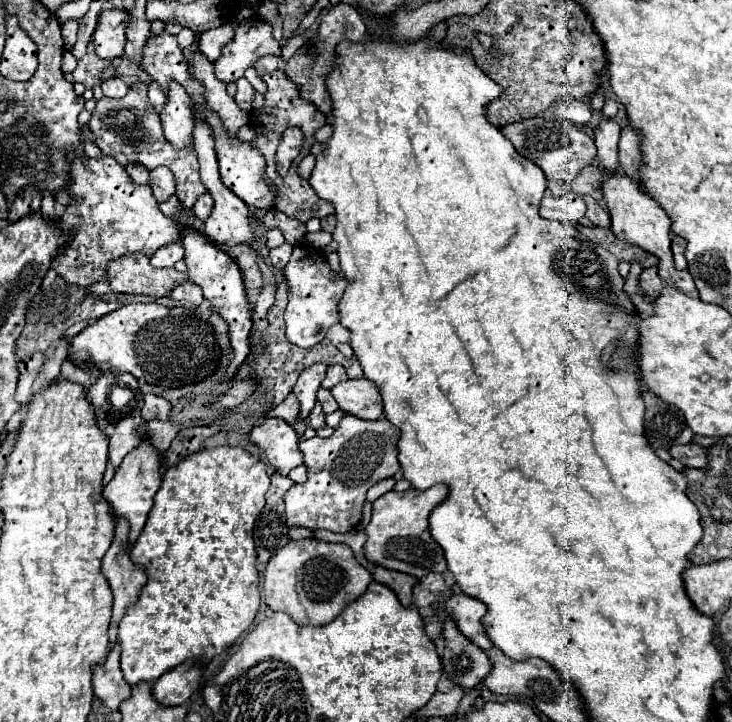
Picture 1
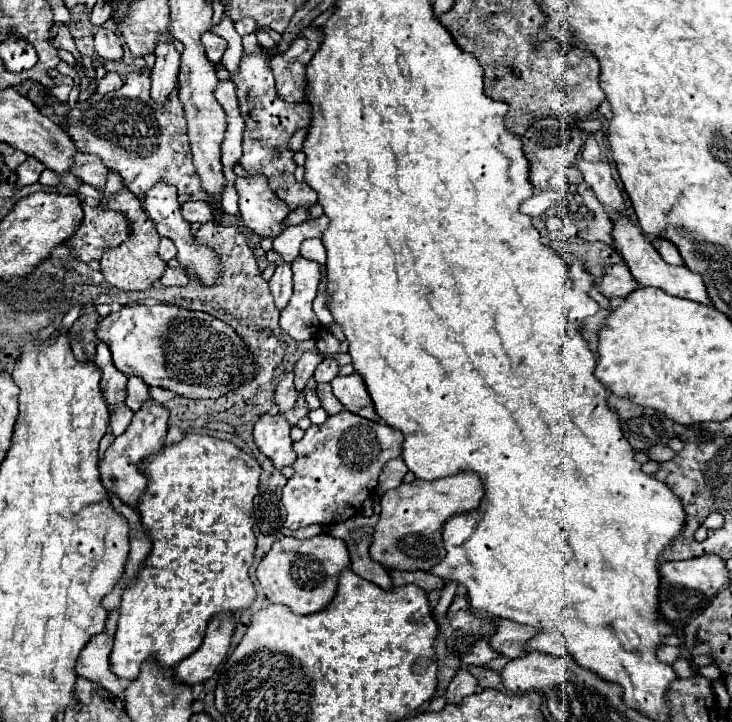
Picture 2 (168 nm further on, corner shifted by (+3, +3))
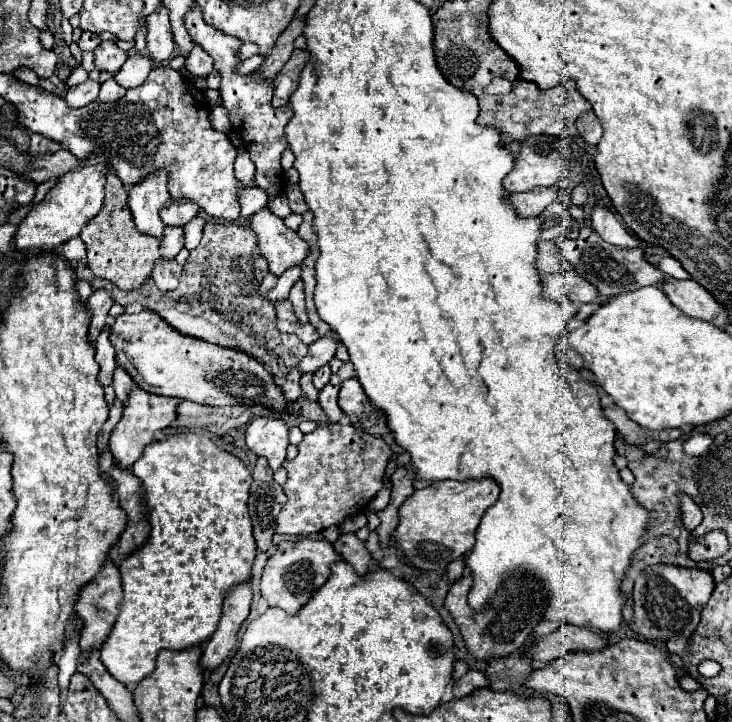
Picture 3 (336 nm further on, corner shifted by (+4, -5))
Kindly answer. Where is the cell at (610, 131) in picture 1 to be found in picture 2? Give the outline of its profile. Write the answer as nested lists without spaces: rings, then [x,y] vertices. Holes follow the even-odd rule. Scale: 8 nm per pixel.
[[[581,159],[577,167],[583,171],[585,183],[591,185],[595,197],[605,205],[609,213],[625,213],[625,203],[613,179],[613,171],[609,163],[587,163]]]

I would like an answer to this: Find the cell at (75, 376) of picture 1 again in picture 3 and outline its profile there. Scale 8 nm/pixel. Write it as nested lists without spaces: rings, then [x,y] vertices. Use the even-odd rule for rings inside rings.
[[[96,291],[86,301],[86,307],[90,311],[90,329],[88,329],[88,341],[96,343],[96,337],[108,323],[108,311],[114,305],[112,297],[106,291]]]

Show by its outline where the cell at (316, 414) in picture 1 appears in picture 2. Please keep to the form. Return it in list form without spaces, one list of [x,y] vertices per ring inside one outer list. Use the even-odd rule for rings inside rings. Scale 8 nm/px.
[[[313,377],[307,381],[307,385],[305,385],[305,389],[303,389],[303,397],[305,397],[305,401],[307,401],[307,405],[309,405],[311,409],[317,409],[317,407],[319,407],[319,399],[317,399],[317,381],[315,381]]]

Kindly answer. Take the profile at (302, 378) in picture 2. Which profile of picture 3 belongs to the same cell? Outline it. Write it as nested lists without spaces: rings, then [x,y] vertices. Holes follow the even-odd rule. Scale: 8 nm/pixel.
[[[332,335],[328,337],[320,337],[316,343],[310,345],[306,357],[298,363],[300,373],[314,373],[318,371],[322,365],[326,365],[336,353],[336,339]]]

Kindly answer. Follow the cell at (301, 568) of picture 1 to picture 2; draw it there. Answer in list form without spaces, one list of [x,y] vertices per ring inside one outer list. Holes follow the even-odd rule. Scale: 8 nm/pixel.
[[[327,533],[303,541],[283,537],[275,541],[271,551],[261,559],[257,567],[257,581],[271,603],[283,603],[297,615],[309,615],[317,609],[325,609],[325,603],[333,599],[339,573],[347,567],[349,551],[343,539]]]

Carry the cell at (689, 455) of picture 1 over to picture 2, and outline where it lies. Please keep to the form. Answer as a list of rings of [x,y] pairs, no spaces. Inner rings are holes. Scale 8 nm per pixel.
[[[657,445],[657,447],[649,447],[649,451],[645,451],[649,459],[653,461],[669,461],[675,457],[675,451],[671,451],[667,445]]]

